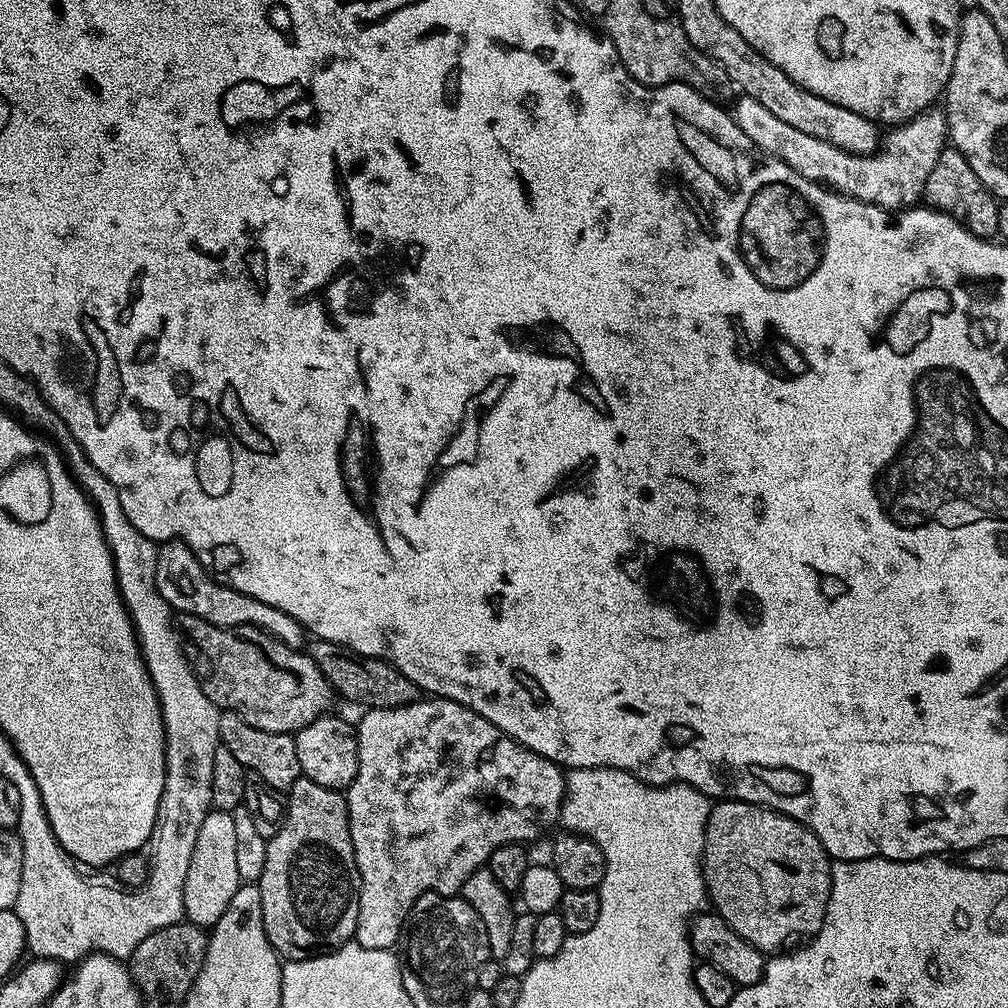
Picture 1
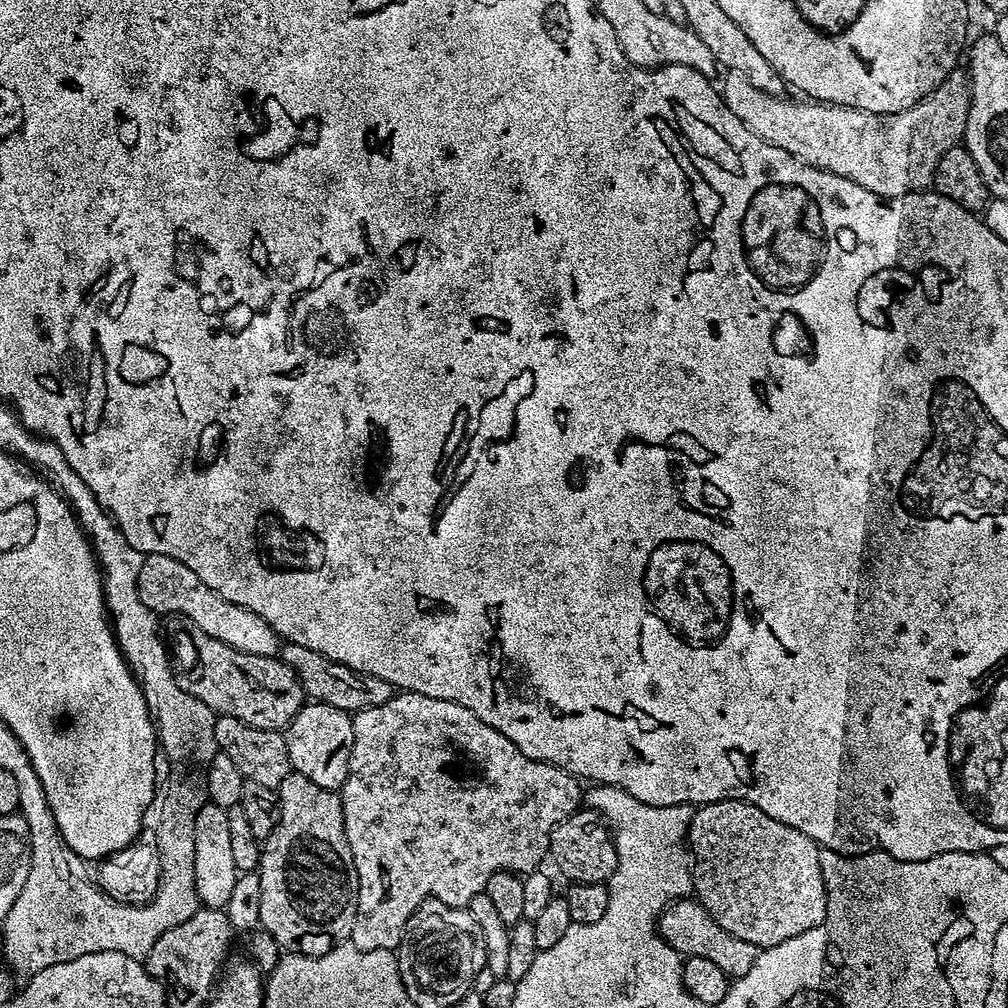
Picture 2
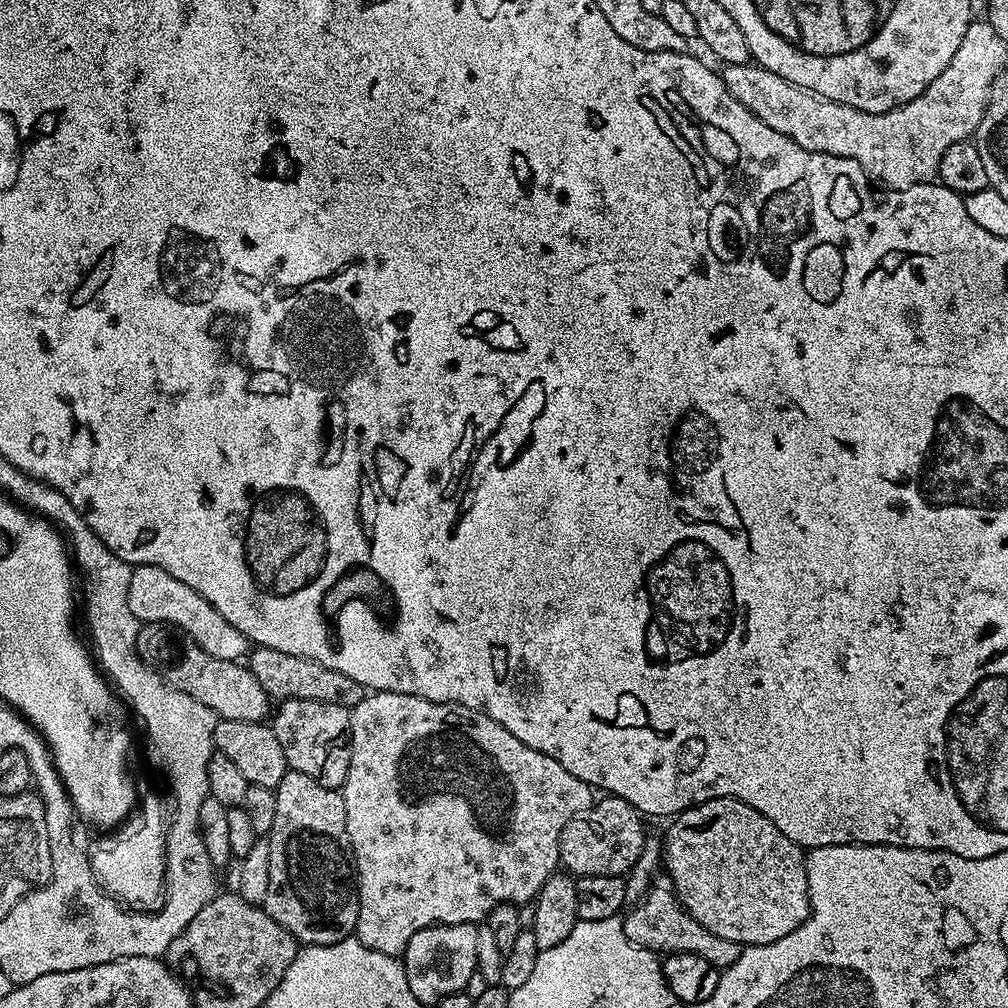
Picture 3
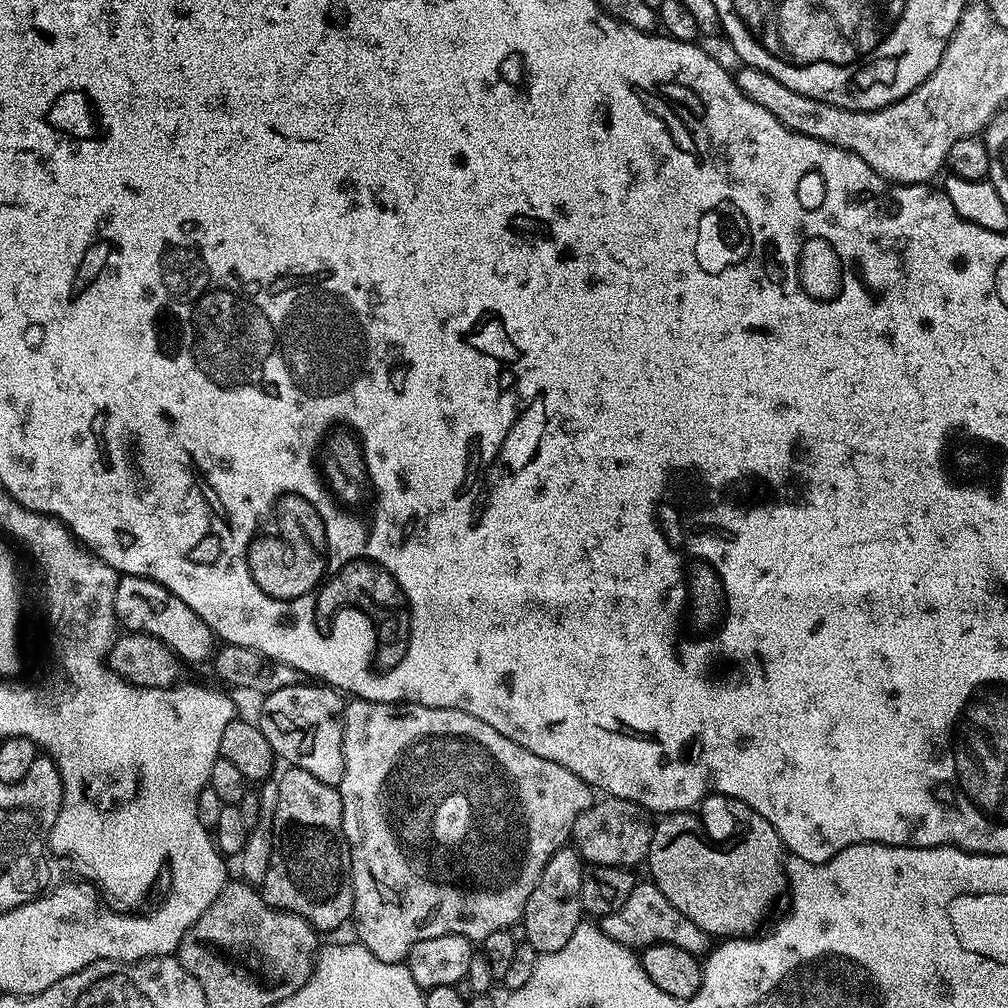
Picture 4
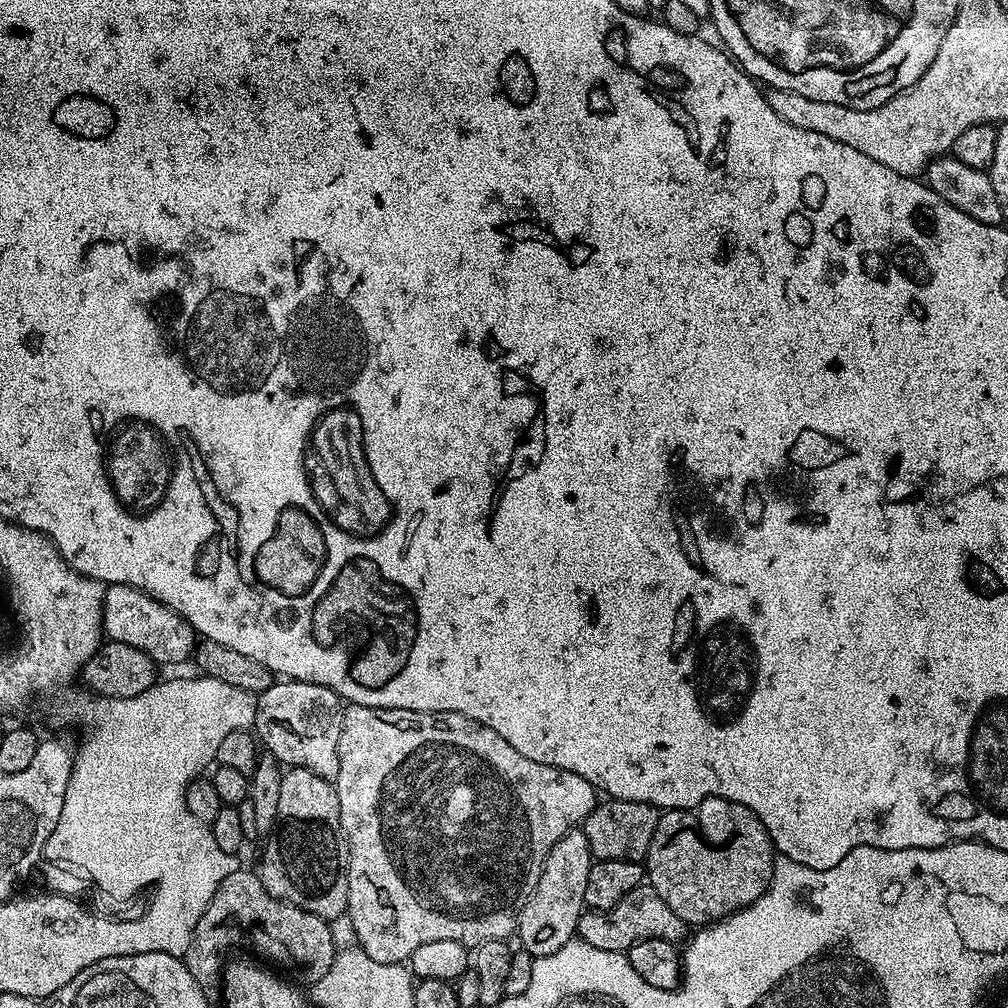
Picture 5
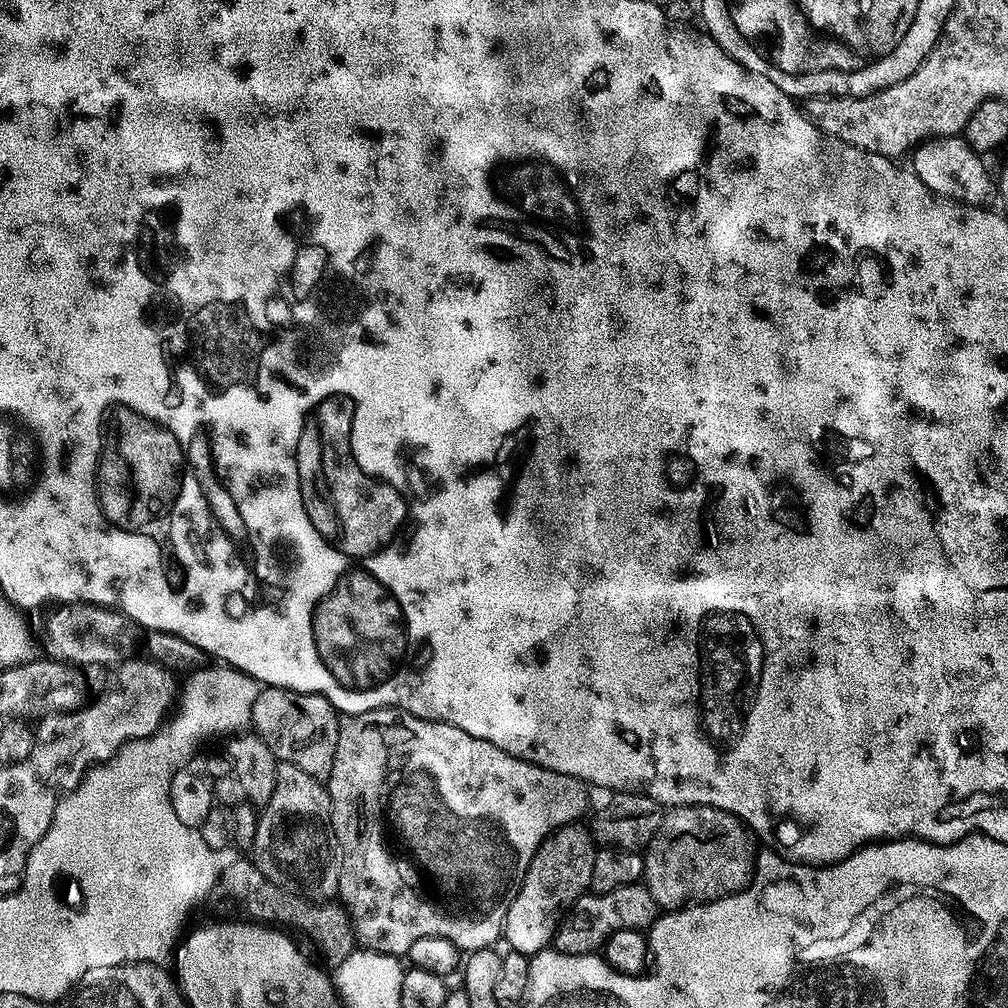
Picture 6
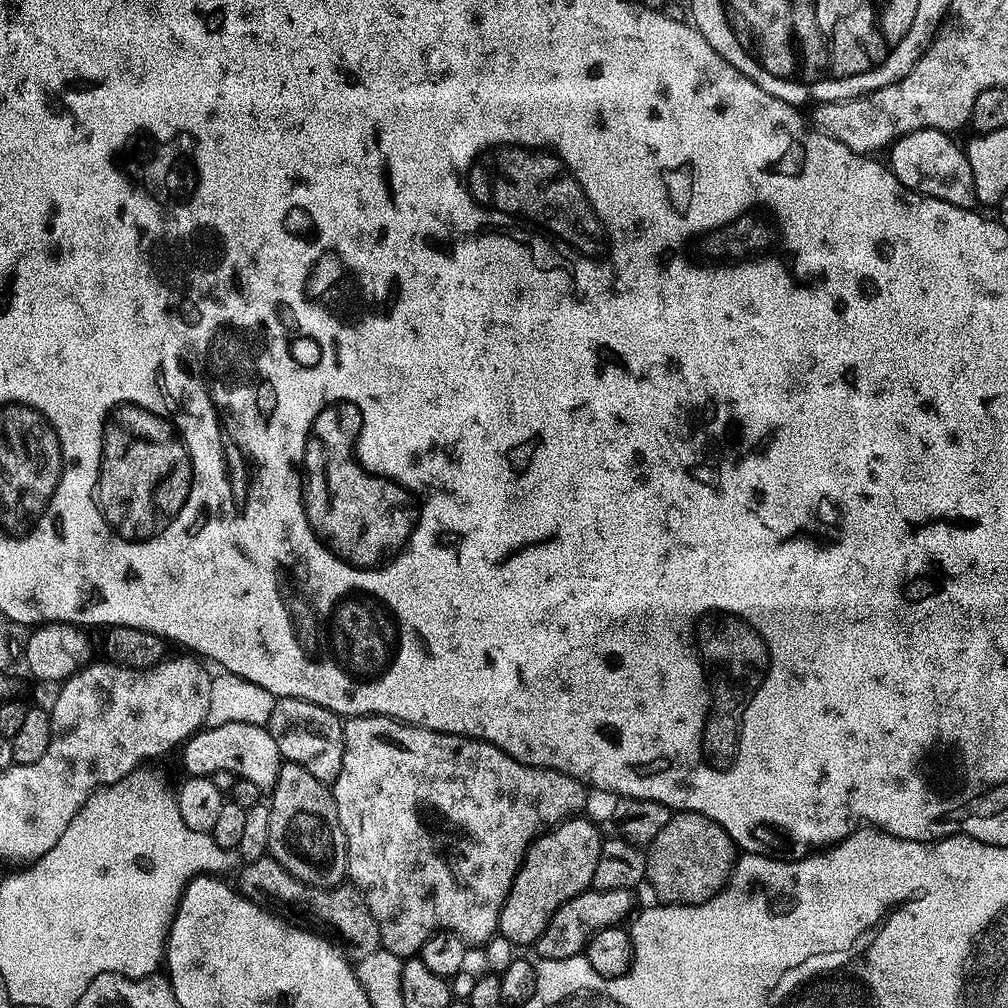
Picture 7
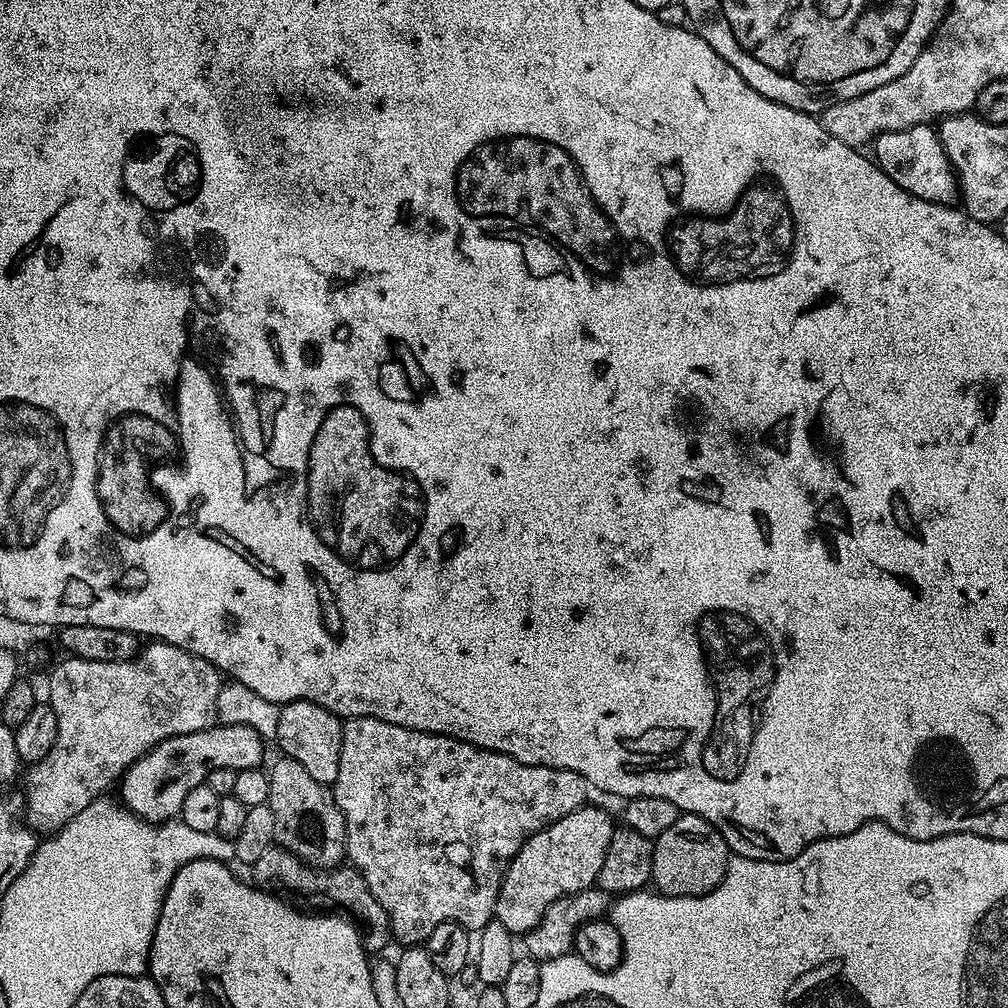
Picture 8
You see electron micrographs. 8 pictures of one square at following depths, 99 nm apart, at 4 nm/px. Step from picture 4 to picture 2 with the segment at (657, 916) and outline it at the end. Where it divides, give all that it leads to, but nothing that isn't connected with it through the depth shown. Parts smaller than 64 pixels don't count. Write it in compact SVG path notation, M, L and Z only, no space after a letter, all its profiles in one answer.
M695 898L675 901L664 909L658 921L660 937L670 947L679 952L681 957L707 958L715 962L730 978L746 974L750 966L754 966L758 949L750 942L742 942L742 938L734 938L730 930L722 930L714 918L710 918L707 910Z

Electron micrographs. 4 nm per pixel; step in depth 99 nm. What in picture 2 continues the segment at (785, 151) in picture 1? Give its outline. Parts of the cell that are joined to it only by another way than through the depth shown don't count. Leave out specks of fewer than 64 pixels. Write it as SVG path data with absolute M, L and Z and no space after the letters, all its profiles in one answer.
M953 70L929 96L922 98L910 110L894 114L874 114L850 106L809 102L804 98L788 100L784 96L758 90L758 86L753 86L743 74L728 72L725 77L724 85L721 83L718 91L724 97L726 106L730 106L731 112L742 121L742 126L746 126L746 130L754 130L758 138L770 142L770 146L786 150L786 154L798 158L804 164L833 172L842 178L850 178L858 182L858 186L866 186L866 190L885 200L933 187L938 158L942 158L946 150L957 147L963 141L966 114L970 110L968 77L960 70Z

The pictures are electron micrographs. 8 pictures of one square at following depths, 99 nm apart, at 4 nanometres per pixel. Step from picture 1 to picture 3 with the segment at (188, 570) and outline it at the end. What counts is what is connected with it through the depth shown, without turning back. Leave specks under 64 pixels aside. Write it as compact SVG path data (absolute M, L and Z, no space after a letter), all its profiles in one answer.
M138 564L133 567L130 574L128 601L134 618L138 618L146 624L163 624L171 626L173 629L176 627L176 630L183 635L192 636L196 645L202 650L206 650L206 654L210 654L214 658L240 662L247 657L250 651L250 641L242 634L242 630L234 630L234 626L230 626L230 622L226 622L226 618L222 618L222 614L218 614L218 610L214 610L214 606L210 606L210 602L206 602L206 598L202 598L202 594L198 594L198 590L190 590L190 586L186 586L186 582L178 582L178 578L174 578L174 574L170 574L158 566Z

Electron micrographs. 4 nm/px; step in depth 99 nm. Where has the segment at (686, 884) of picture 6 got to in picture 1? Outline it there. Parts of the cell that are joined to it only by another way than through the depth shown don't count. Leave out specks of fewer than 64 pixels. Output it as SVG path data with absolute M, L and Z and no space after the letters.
M721 800L712 804L712 812L708 815L706 830L704 831L704 887L707 899L712 900L711 907L716 915L725 920L739 936L746 938L755 948L765 954L776 954L789 946L799 945L807 941L820 931L826 918L826 910L832 893L832 866L833 861L822 842L804 824L799 824L794 818L784 816L772 808L764 808L760 804L748 804L745 800Z

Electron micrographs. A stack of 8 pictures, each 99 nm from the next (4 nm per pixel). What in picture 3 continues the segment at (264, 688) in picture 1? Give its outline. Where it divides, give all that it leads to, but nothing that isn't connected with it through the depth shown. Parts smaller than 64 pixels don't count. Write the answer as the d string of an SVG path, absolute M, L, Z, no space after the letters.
M141 623L136 653L157 670L163 669L163 664L168 664L168 669L163 669L162 675L172 688L190 694L222 720L263 721L269 715L270 697L247 666L206 654L206 650L198 647L192 636L176 634L176 637L172 637L168 636L168 632L169 629L163 624Z

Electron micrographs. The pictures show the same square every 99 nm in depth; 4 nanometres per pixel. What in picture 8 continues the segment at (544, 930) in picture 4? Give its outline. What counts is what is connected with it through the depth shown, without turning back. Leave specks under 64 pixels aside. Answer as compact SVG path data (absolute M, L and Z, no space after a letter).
M585 806L534 833L514 854L502 878L495 920L513 934L529 932L558 898L593 887L613 831L614 823L602 809Z

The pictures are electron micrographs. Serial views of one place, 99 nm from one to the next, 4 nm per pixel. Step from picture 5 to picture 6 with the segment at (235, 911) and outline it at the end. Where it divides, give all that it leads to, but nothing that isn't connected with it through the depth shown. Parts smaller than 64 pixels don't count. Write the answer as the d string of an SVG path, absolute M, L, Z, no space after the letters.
M239 858L232 866L227 867L220 876L218 892L238 911L245 912L249 921L263 922L268 926L283 926L293 933L301 932L302 935L309 936L313 946L320 951L319 959L325 965L335 966L342 963L357 947L352 918L339 903L308 900L304 896L297 896L294 892L279 888L277 884L270 882L270 878L266 878L266 874L262 874L262 870L258 870L258 866L251 859Z

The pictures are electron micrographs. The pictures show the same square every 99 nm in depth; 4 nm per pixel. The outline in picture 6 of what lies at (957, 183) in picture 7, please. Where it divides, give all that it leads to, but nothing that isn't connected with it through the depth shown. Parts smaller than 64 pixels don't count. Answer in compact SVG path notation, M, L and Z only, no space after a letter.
M937 136L924 141L911 153L910 171L944 200L955 200L958 204L987 205L988 195L993 195L994 184L988 181L981 157L960 136Z

